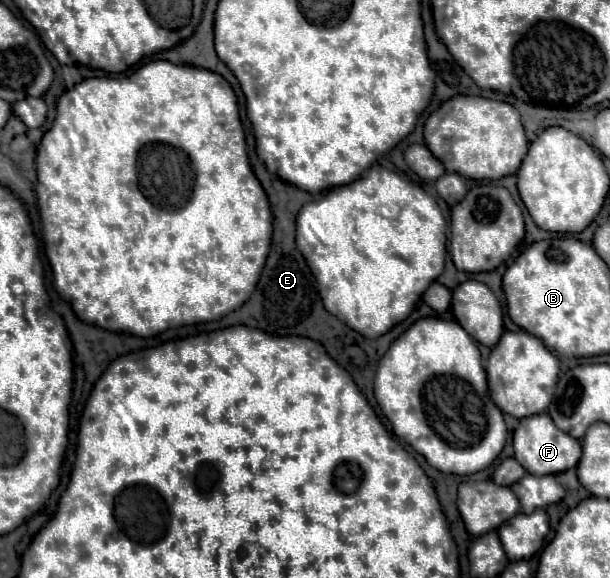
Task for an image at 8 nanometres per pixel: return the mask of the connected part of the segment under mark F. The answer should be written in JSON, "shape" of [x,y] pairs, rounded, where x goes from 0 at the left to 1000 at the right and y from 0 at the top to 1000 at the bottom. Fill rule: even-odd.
{"shape":[[[897,713],[851,727],[851,737],[841,751],[841,779],[844,779],[844,796],[867,820],[916,820],[916,817],[926,817],[933,810],[943,810],[949,792],[952,792],[949,761],[943,761],[930,747],[916,744],[903,730]]]}

